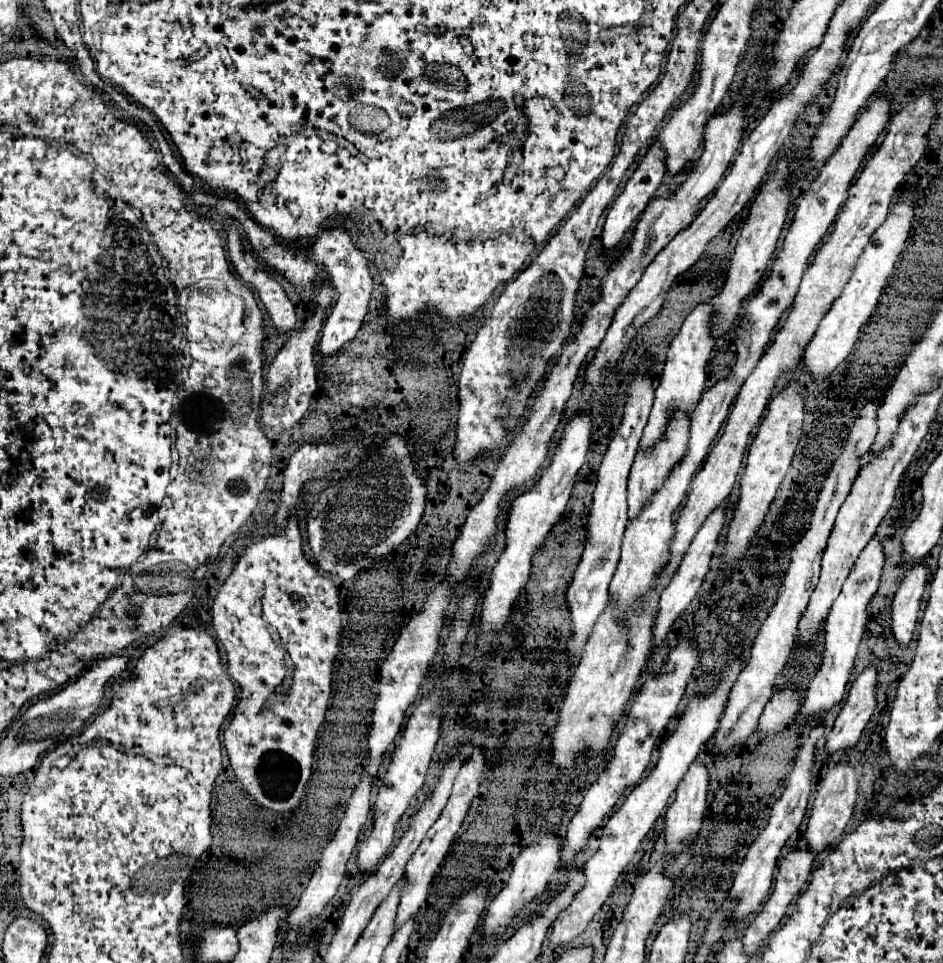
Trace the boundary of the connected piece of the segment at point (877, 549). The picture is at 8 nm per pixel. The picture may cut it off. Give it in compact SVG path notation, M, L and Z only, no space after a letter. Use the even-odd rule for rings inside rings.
M874 535L868 545L862 549L862 553L858 555L848 579L844 581L844 587L838 595L838 599L834 601L828 621L826 621L826 651L822 657L822 667L816 673L816 677L812 679L808 693L806 693L806 701L798 713L800 723L808 725L808 719L814 713L822 713L832 709L836 703L842 701L844 691L846 691L846 683L850 679L850 671L852 671L852 663L856 659L858 653L858 645L866 633L866 625L868 625L868 603L870 599L876 595L878 591L878 583L880 583L880 575L882 575L882 567L884 567L884 547L878 535Z

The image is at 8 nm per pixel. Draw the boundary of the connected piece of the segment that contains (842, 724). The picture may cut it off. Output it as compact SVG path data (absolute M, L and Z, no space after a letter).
M868 665L854 681L848 701L844 703L834 723L834 729L828 733L826 751L830 755L846 751L858 743L866 723L870 721L876 709L876 685L878 685L878 667Z

